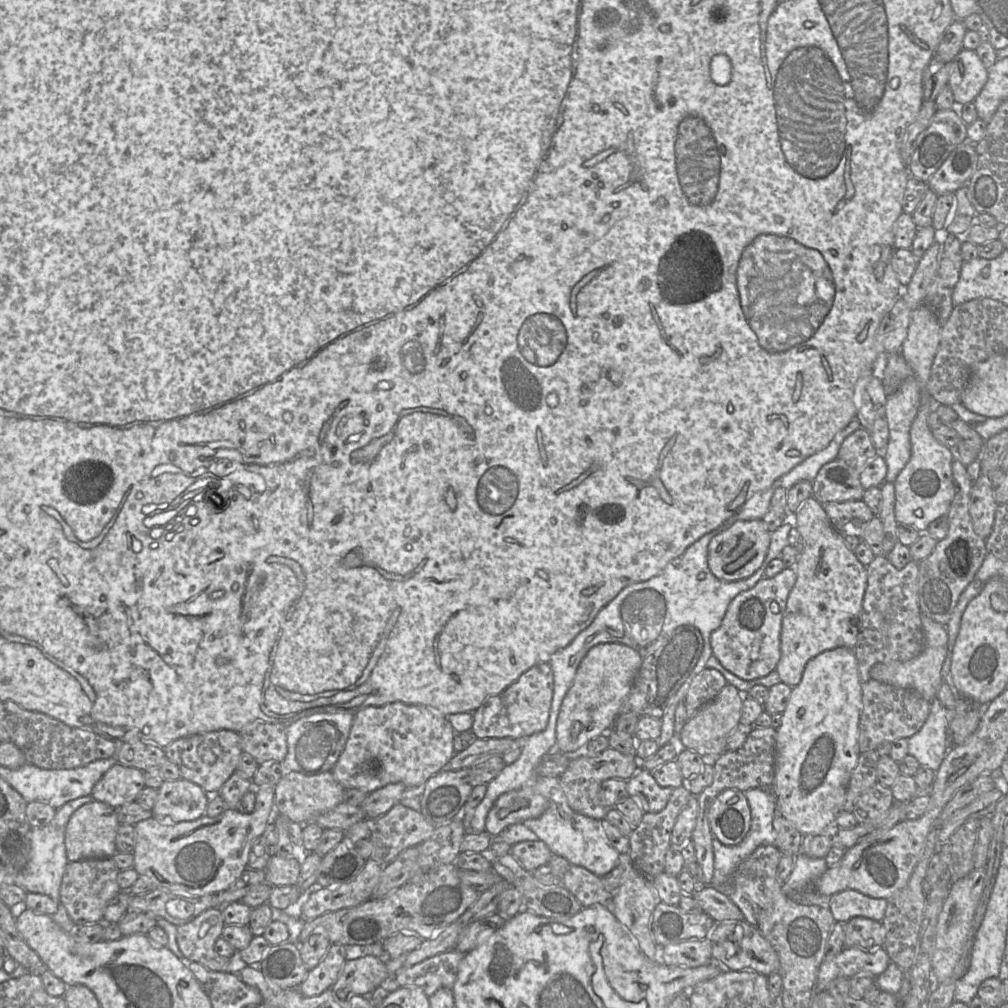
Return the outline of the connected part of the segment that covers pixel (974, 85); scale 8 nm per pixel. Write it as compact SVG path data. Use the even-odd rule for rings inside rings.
M962 49L951 62L948 85L954 101L960 104L973 102L988 78L988 69L975 50Z

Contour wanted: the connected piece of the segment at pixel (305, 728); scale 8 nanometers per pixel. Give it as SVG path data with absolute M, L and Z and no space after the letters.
M350 711L315 713L287 724L288 752L281 762L285 773L300 772L315 775L331 771L344 750L354 714Z

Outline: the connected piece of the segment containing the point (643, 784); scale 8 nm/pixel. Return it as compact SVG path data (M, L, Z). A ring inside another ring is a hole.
M639 769L627 780L627 791L644 813L657 813L666 807L673 789L659 786L650 771Z

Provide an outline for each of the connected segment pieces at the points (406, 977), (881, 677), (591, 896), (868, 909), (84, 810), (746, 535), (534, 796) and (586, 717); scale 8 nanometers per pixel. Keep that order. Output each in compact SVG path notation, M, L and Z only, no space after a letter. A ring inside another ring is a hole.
M452 949L403 969L392 977L395 978L400 987L418 987L430 997L442 988L452 989L457 979L459 964L464 955Z
M921 612L921 622L925 645L921 653L906 662L877 663L870 670L872 679L894 687L912 690L920 694L928 702L936 697L942 684L941 669L947 653L947 628Z
M571 864L562 877L562 885L576 897L583 907L600 904L611 910L613 893L604 888L601 877L589 870Z
M847 889L830 897L829 909L839 923L856 916L882 922L886 907L887 900L884 898L873 898L857 890Z
M98 801L79 807L70 817L65 831L65 848L69 862L111 858L117 853L115 838L120 822L115 809Z
M762 519L737 520L715 535L708 545L708 566L722 581L738 581L752 576L762 565L771 542L771 532Z
M530 786L505 792L489 810L485 831L491 836L498 836L510 825L538 818L547 808L547 798Z
M602 643L589 650L560 707L556 724L558 751L583 751L590 740L613 729L641 665L640 653L621 643Z

